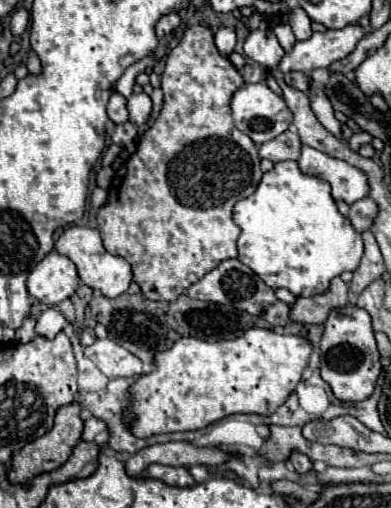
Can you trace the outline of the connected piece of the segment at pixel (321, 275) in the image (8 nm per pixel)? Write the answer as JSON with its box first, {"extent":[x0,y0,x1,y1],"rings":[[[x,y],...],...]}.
{"extent":[234,162,362,296],"rings":[[[296,162],[274,164],[274,168],[262,176],[256,192],[236,202],[234,222],[242,230],[238,238],[238,260],[252,268],[254,274],[274,290],[288,288],[298,296],[322,294],[334,276],[340,276],[344,270],[356,270],[362,258],[362,238],[350,220],[338,212],[328,182],[302,174]]]}

